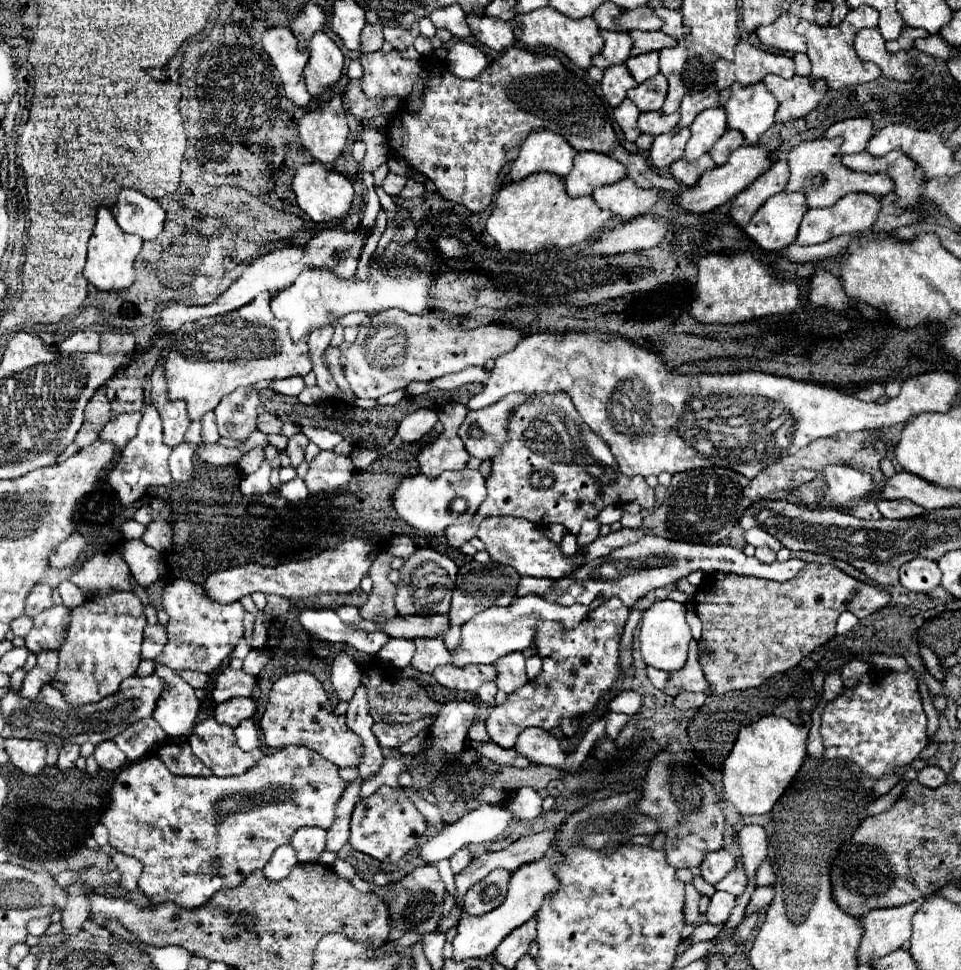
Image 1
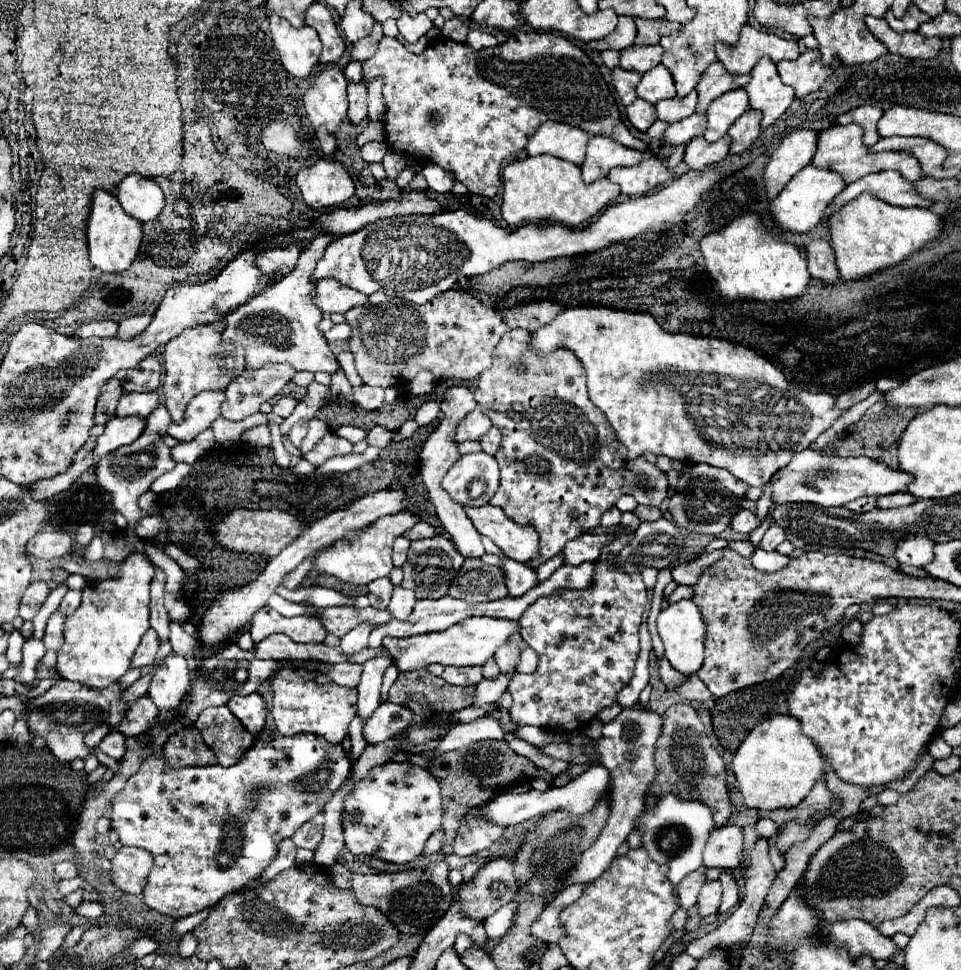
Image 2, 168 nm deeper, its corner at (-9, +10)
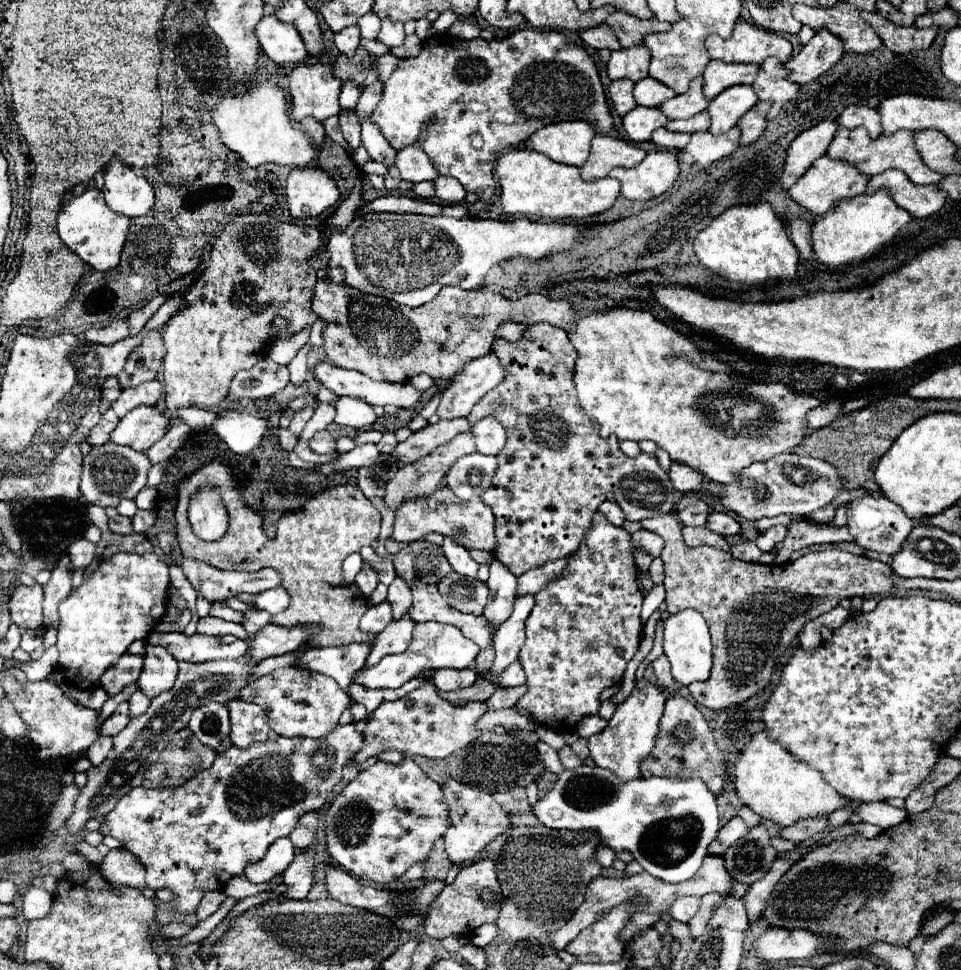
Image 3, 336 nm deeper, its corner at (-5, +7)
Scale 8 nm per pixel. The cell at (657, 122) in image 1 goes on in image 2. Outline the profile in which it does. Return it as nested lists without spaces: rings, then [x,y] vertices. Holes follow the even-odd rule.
[[[691,91],[691,95],[687,95],[683,99],[675,97],[675,99],[655,103],[655,113],[657,113],[657,119],[661,119],[665,123],[673,123],[673,121],[681,121],[685,117],[691,117],[695,113],[695,105],[697,105],[697,93]]]

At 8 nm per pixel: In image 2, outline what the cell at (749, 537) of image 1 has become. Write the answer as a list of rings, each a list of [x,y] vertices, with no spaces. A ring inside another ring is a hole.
[[[741,509],[741,511],[733,517],[733,521],[731,521],[731,527],[733,527],[735,531],[745,533],[745,535],[753,533],[753,531],[759,529],[761,525],[763,525],[763,519],[759,519],[755,513],[751,513],[751,511],[747,511],[747,509]]]

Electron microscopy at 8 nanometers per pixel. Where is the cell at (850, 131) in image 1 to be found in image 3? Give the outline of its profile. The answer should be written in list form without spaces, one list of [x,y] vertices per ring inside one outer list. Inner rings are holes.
[[[847,106],[843,110],[843,114],[839,116],[837,122],[843,128],[865,126],[871,138],[881,136],[881,118],[879,118],[879,112],[875,108],[867,108],[867,106]]]

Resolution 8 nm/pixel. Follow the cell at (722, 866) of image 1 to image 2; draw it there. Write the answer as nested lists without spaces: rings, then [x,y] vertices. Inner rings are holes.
[[[725,825],[713,831],[709,843],[705,845],[703,865],[719,867],[719,869],[735,869],[739,867],[739,855],[743,851],[743,835],[741,827]]]

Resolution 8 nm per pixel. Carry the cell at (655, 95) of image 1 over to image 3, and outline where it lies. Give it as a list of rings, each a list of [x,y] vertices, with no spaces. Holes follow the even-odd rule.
[[[647,76],[647,78],[643,78],[641,82],[635,84],[633,96],[635,96],[635,102],[641,104],[641,106],[659,106],[661,102],[677,96],[677,92]]]

